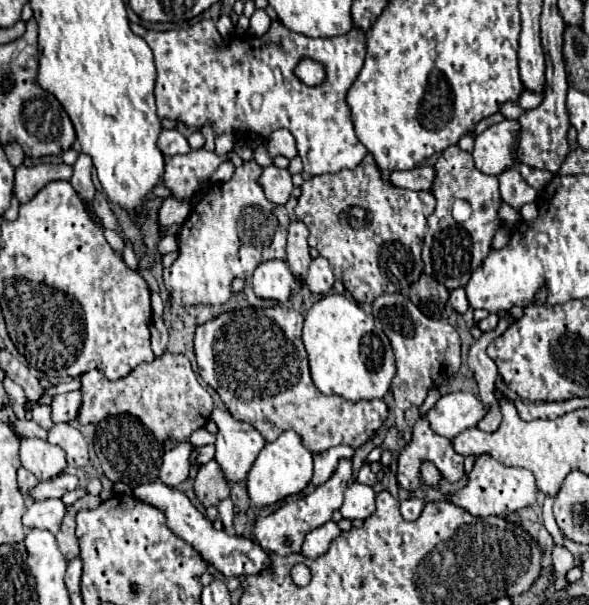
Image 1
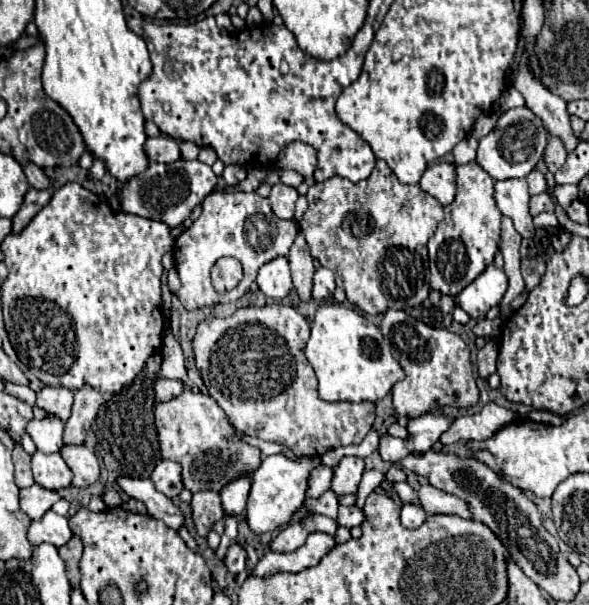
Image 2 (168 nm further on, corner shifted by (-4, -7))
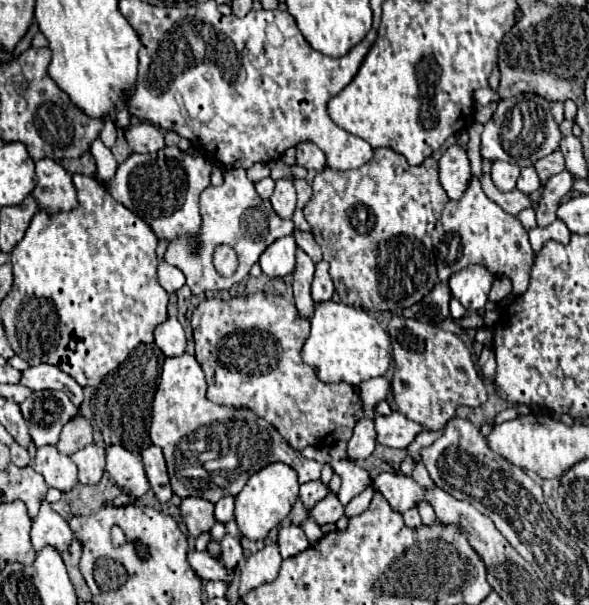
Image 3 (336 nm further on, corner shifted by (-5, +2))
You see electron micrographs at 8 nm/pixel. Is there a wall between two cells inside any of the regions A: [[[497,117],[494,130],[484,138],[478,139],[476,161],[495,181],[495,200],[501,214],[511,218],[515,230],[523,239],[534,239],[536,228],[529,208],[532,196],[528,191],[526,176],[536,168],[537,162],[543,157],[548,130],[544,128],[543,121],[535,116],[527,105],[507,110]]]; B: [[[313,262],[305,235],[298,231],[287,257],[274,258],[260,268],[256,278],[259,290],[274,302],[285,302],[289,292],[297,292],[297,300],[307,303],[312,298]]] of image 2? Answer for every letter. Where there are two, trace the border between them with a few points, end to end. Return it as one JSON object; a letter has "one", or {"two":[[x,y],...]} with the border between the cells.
{"A":{"two":[[525,178],[512,177],[495,181]]},"B":{"two":[[286,257],[290,274],[293,291]]}}

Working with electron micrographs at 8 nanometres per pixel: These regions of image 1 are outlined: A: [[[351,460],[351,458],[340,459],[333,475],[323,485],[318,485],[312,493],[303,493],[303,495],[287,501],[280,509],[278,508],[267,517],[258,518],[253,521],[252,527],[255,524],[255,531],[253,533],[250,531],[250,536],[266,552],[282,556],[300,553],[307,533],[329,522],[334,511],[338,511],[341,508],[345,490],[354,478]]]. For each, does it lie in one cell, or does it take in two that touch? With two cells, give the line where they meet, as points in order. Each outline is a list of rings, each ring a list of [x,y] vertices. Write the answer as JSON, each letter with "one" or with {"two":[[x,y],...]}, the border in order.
{"A":"one"}

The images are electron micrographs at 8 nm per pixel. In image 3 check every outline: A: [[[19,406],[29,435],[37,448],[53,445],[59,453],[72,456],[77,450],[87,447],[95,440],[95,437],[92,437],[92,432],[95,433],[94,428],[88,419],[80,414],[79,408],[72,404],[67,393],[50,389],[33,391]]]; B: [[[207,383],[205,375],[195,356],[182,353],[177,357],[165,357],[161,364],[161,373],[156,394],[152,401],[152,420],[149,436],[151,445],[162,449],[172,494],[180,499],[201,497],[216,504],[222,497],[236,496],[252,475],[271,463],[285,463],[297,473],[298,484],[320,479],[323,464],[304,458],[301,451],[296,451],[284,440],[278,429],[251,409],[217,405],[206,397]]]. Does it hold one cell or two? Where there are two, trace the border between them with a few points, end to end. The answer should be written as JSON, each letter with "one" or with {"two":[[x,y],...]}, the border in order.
{"A":{"two":[[79,414],[74,416],[61,429],[59,439],[55,445]]},"B":"one"}

